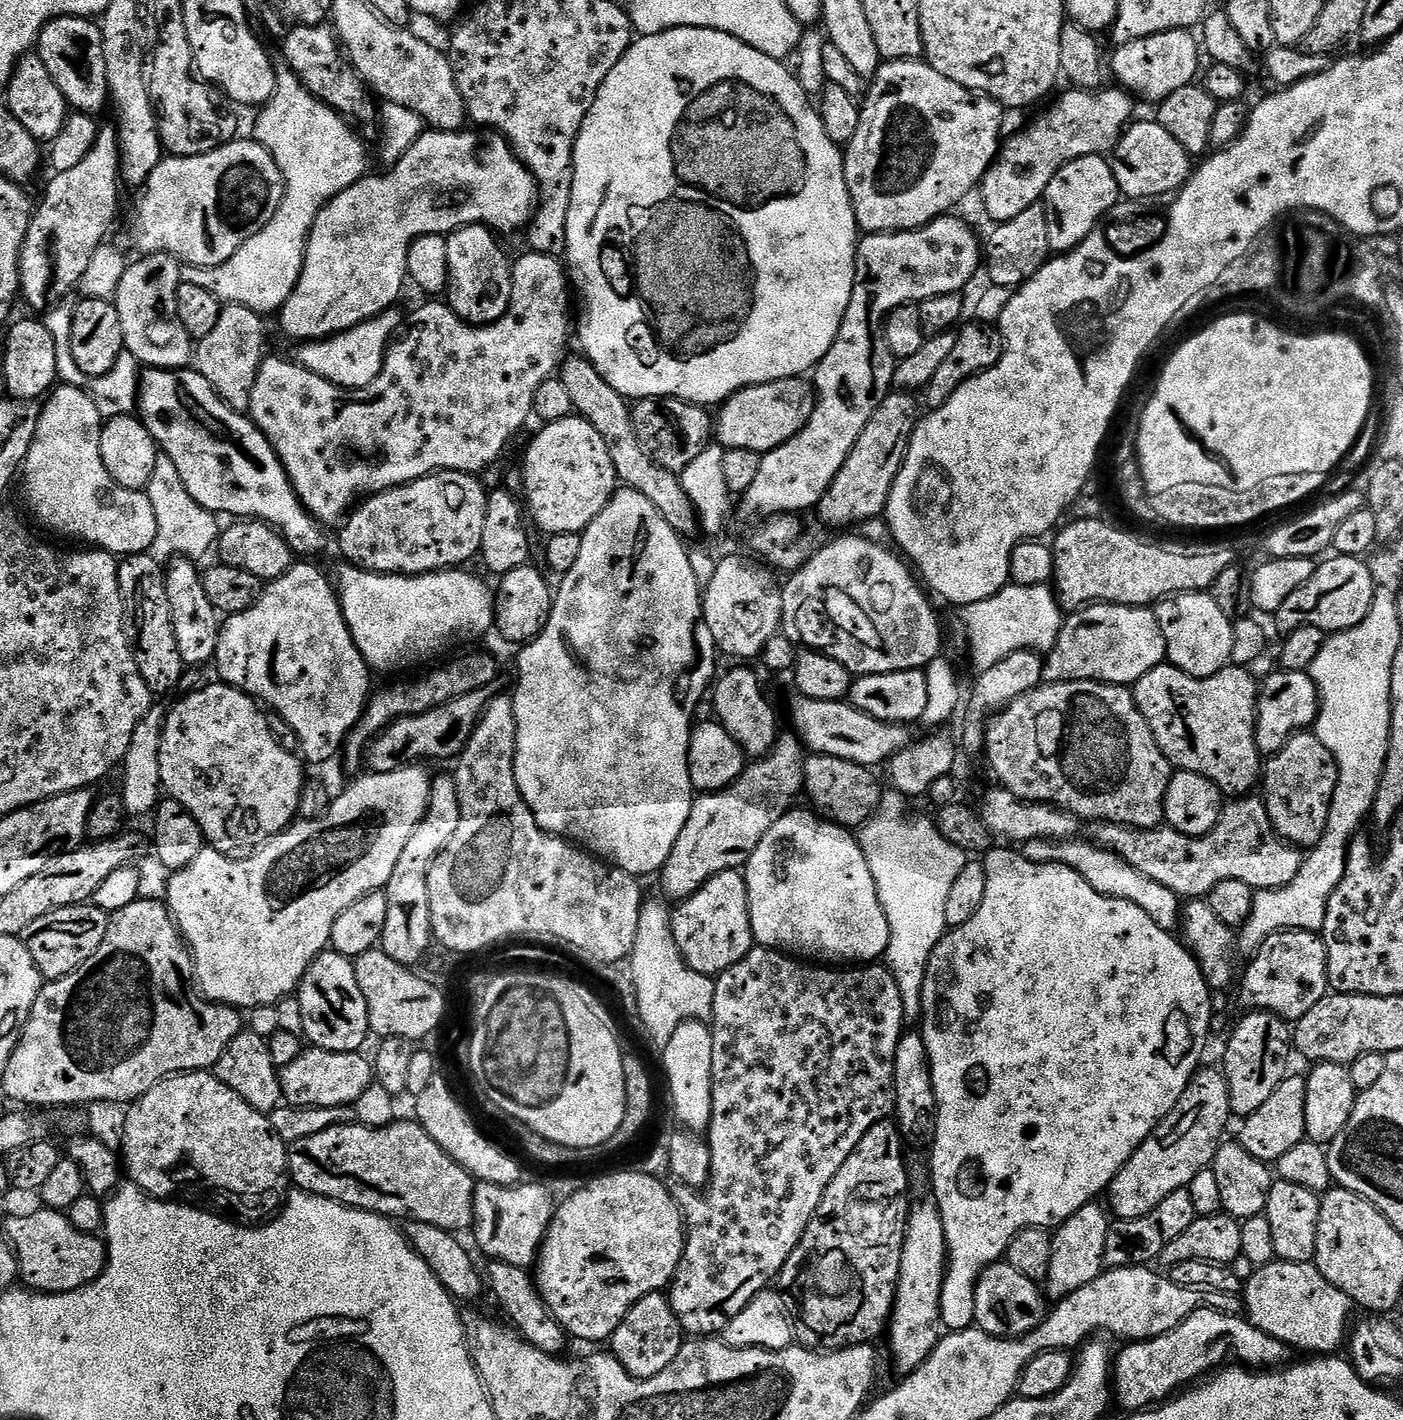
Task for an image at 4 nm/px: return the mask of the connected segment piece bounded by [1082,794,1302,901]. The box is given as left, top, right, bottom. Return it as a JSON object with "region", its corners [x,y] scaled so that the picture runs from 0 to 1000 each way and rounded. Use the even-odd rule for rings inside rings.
{"region":[[[890,559],[872,567],[870,577],[858,589],[846,589],[836,583],[803,583],[799,580],[775,579],[772,581],[772,591],[791,599],[808,610],[817,618],[837,627],[847,635],[860,632],[868,621],[888,621],[893,627],[913,625],[922,621],[927,615],[927,598],[909,587],[902,573],[900,563]]]}

